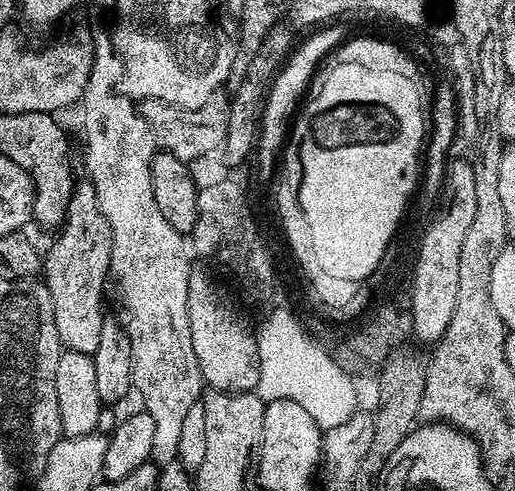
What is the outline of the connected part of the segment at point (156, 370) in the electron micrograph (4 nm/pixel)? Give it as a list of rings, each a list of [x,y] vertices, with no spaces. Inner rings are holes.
[[[109,32],[93,34],[94,42],[94,58],[92,59],[92,71],[88,75],[88,87],[84,91],[80,102],[80,109],[86,112],[86,169],[88,172],[88,180],[94,185],[94,190],[98,196],[100,207],[104,211],[104,215],[108,219],[108,227],[112,227],[112,251],[110,252],[110,271],[112,281],[118,284],[118,297],[122,300],[122,310],[116,314],[117,320],[124,327],[124,331],[128,335],[128,343],[132,343],[132,379],[134,380],[132,389],[135,394],[142,396],[141,408],[148,414],[152,415],[152,423],[154,423],[154,432],[152,438],[152,451],[150,452],[150,461],[159,467],[170,467],[175,464],[174,461],[178,457],[178,448],[182,445],[182,432],[186,429],[186,420],[190,417],[190,412],[195,412],[196,406],[199,404],[200,398],[204,393],[204,382],[202,380],[202,372],[200,371],[200,363],[196,359],[196,350],[192,348],[192,327],[188,323],[188,283],[190,282],[190,271],[192,268],[191,250],[188,248],[188,241],[183,234],[176,231],[176,227],[172,227],[172,223],[168,223],[168,219],[164,219],[164,214],[160,212],[160,207],[156,207],[156,195],[152,195],[152,159],[156,152],[156,134],[149,123],[143,119],[139,106],[135,104],[131,98],[120,91],[120,82],[122,80],[122,60],[118,54],[118,49],[114,45],[113,36]]]

